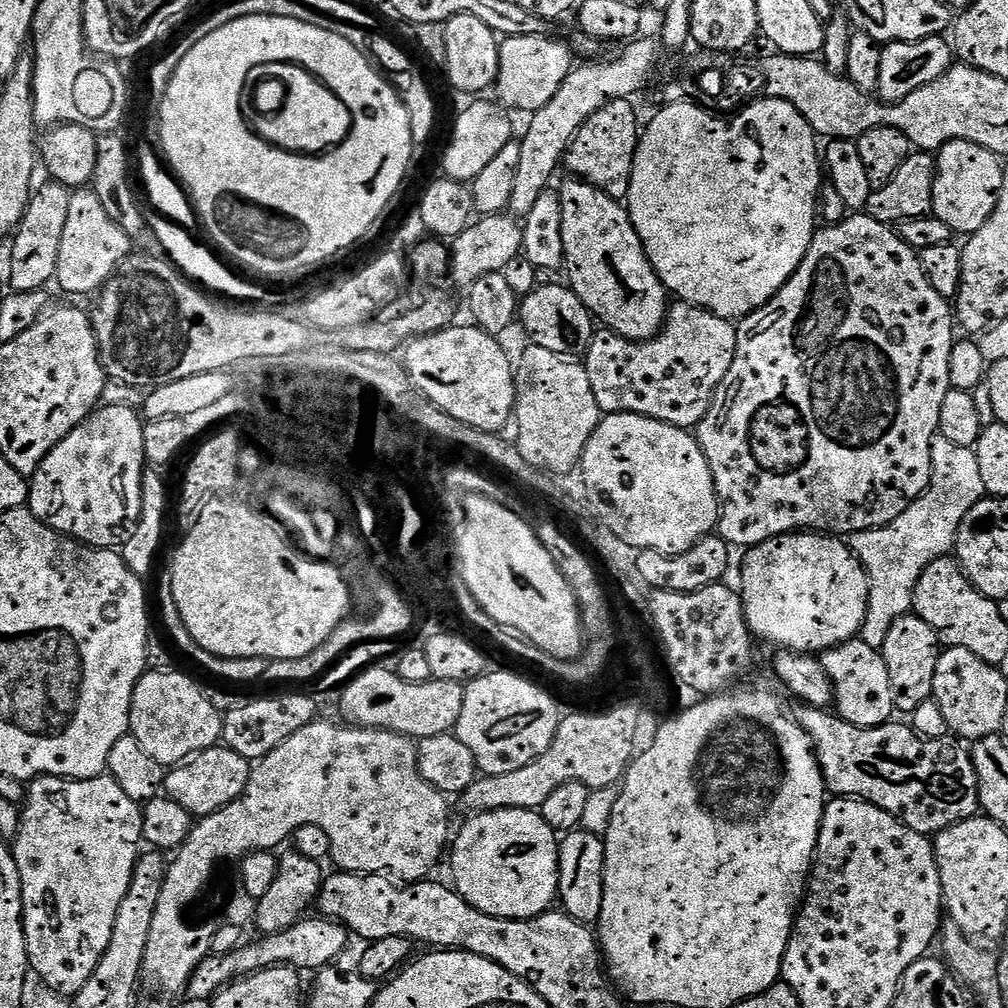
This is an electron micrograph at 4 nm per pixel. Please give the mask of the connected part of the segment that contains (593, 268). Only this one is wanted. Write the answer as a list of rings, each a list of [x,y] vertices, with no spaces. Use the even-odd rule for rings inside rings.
[[[568,178],[564,185],[558,188],[560,193],[560,201],[562,202],[562,250],[564,251],[564,268],[568,277],[567,283],[570,285],[572,292],[578,294],[578,298],[582,298],[582,302],[588,311],[592,313],[597,321],[600,320],[605,329],[609,332],[617,332],[622,338],[627,340],[655,340],[656,335],[664,328],[664,320],[668,317],[668,309],[670,307],[670,293],[664,287],[664,283],[658,278],[658,274],[654,270],[654,266],[650,266],[650,258],[646,258],[646,250],[642,246],[642,242],[638,238],[638,234],[634,230],[632,220],[628,216],[627,207],[621,201],[612,200],[602,190],[598,190],[592,184],[587,184],[584,180]]]

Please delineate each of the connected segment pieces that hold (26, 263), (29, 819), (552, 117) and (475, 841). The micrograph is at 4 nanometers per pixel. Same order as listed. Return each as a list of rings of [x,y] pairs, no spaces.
[[[47,182],[35,189],[32,199],[28,202],[28,208],[24,211],[24,216],[20,219],[19,228],[15,229],[14,237],[16,241],[12,244],[12,261],[8,264],[8,276],[12,279],[10,285],[13,292],[39,292],[45,286],[52,284],[58,266],[58,246],[62,246],[62,230],[66,227],[66,210],[70,210],[70,198],[72,192],[64,184]]]
[[[107,774],[89,780],[37,776],[27,785],[12,856],[16,859],[22,886],[28,963],[38,970],[46,986],[63,998],[76,996],[90,982],[90,974],[94,974],[106,946],[110,946],[118,906],[122,906],[126,890],[130,890],[136,861],[142,855],[143,821],[141,805],[128,797],[126,790]]]
[[[636,38],[627,45],[628,48],[621,54],[617,60],[597,59],[595,62],[584,62],[573,67],[572,73],[562,82],[558,94],[546,102],[537,112],[531,113],[528,129],[524,132],[524,137],[518,140],[522,155],[518,161],[518,175],[514,177],[514,191],[510,193],[510,202],[507,211],[517,218],[523,218],[530,214],[530,210],[538,203],[539,196],[549,191],[552,175],[556,172],[556,167],[561,167],[563,158],[568,152],[572,139],[578,134],[578,130],[591,116],[598,110],[602,110],[611,100],[627,100],[635,97],[635,92],[640,92],[652,80],[652,75],[656,72],[656,63],[660,60],[661,45],[655,39],[644,40],[645,38]]]
[[[503,808],[497,812],[477,812],[469,815],[469,817],[469,820],[461,826],[460,833],[457,836],[455,833],[454,843],[450,848],[450,856],[452,852],[453,880],[451,880],[451,883],[456,891],[460,893],[460,897],[470,906],[477,908],[479,912],[485,912],[491,916],[506,918],[507,920],[529,920],[535,916],[542,915],[543,912],[549,911],[553,907],[560,891],[560,846],[557,832],[540,817],[539,811],[531,812],[530,810],[518,810],[517,808]]]

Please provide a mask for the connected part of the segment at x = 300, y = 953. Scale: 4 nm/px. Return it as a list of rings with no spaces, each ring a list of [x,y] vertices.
[[[321,916],[310,917],[302,918],[294,926],[288,927],[282,932],[261,935],[260,940],[242,944],[228,954],[210,954],[196,967],[186,989],[187,995],[190,994],[196,1000],[209,1001],[220,989],[227,987],[237,978],[243,978],[266,968],[285,966],[302,972],[306,972],[306,970],[316,972],[329,967],[343,954],[344,947],[347,946],[348,939],[350,939],[350,933],[343,924]]]

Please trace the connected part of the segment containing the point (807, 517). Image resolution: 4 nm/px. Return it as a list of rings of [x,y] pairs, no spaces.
[[[852,214],[840,224],[830,224],[821,227],[810,242],[810,250],[806,254],[806,258],[802,258],[798,270],[794,270],[794,274],[788,279],[786,286],[782,286],[782,290],[778,290],[776,297],[770,302],[766,302],[766,306],[762,306],[756,312],[752,312],[749,316],[745,316],[743,320],[739,321],[736,329],[738,346],[734,350],[734,362],[730,366],[730,370],[726,370],[726,378],[722,378],[716,395],[712,398],[712,405],[710,405],[707,414],[704,416],[704,421],[698,425],[694,432],[696,439],[700,442],[701,450],[706,454],[706,462],[710,466],[712,477],[714,478],[716,496],[720,500],[720,523],[718,525],[720,539],[725,540],[729,546],[736,547],[737,544],[740,550],[747,550],[755,548],[756,545],[762,542],[772,540],[775,536],[783,536],[789,532],[801,530],[811,530],[821,534],[844,534],[840,532],[851,534],[854,532],[865,532],[871,528],[885,528],[890,522],[894,522],[894,518],[898,518],[898,514],[905,512],[912,505],[912,501],[917,500],[928,489],[928,483],[930,482],[930,474],[932,473],[930,446],[932,445],[933,438],[940,431],[942,402],[952,388],[952,383],[950,382],[950,350],[954,343],[952,324],[954,328],[953,305],[942,294],[938,294],[938,290],[934,290],[934,286],[930,286],[930,282],[920,265],[920,257],[916,249],[909,246],[906,242],[902,242],[899,231],[893,230],[889,225],[878,222],[866,214]]]

